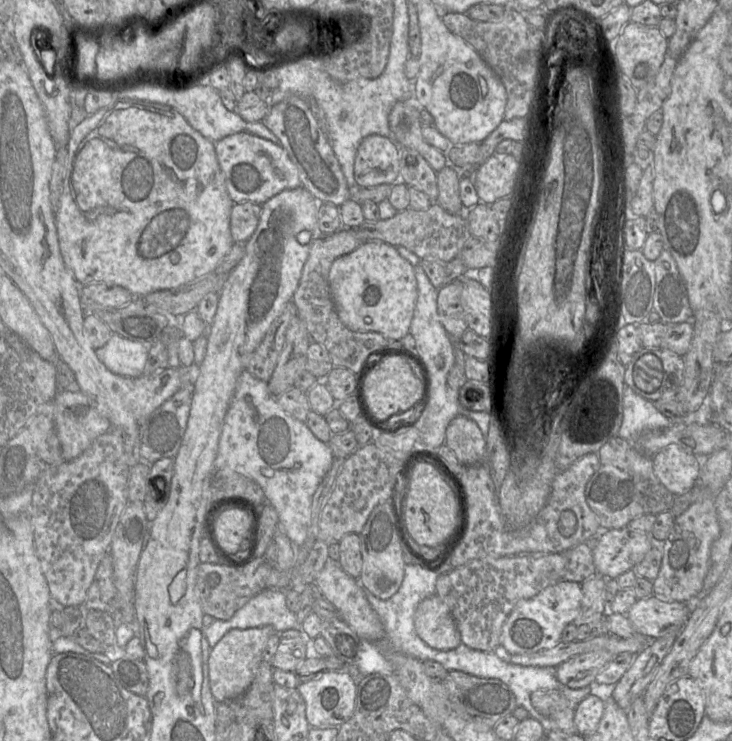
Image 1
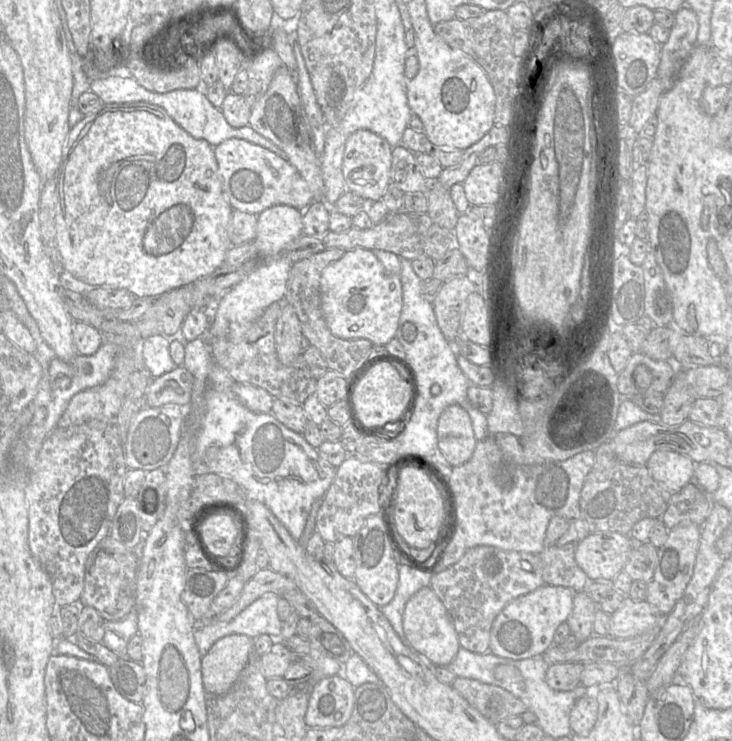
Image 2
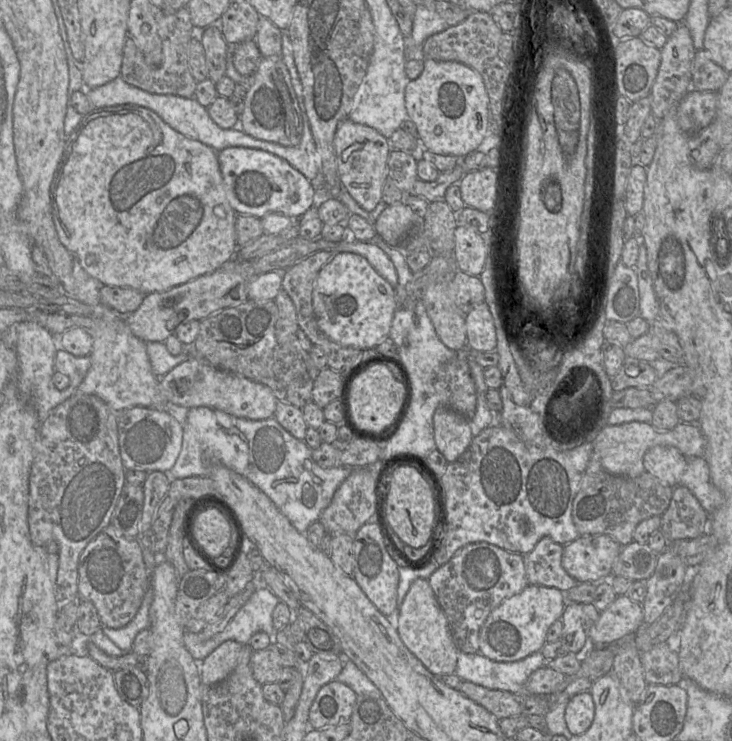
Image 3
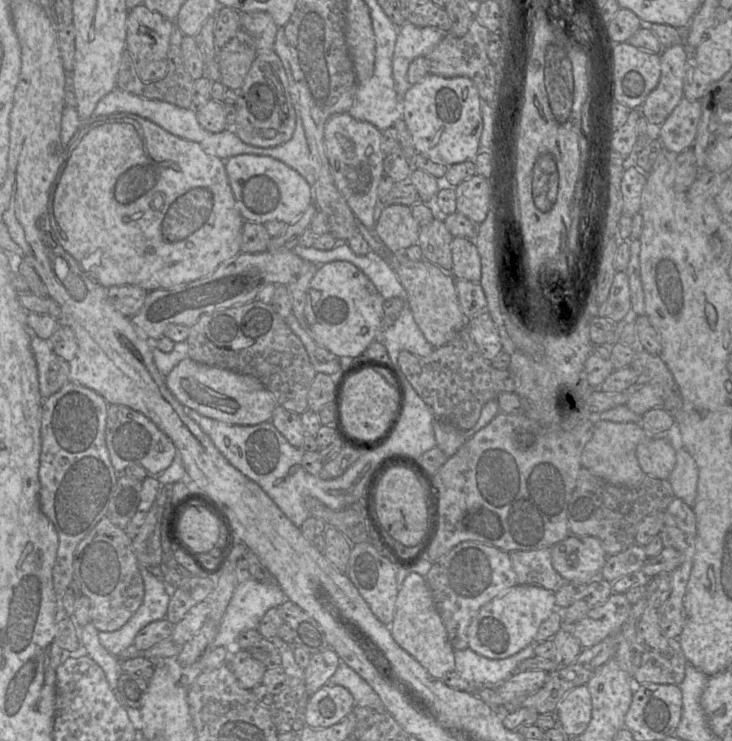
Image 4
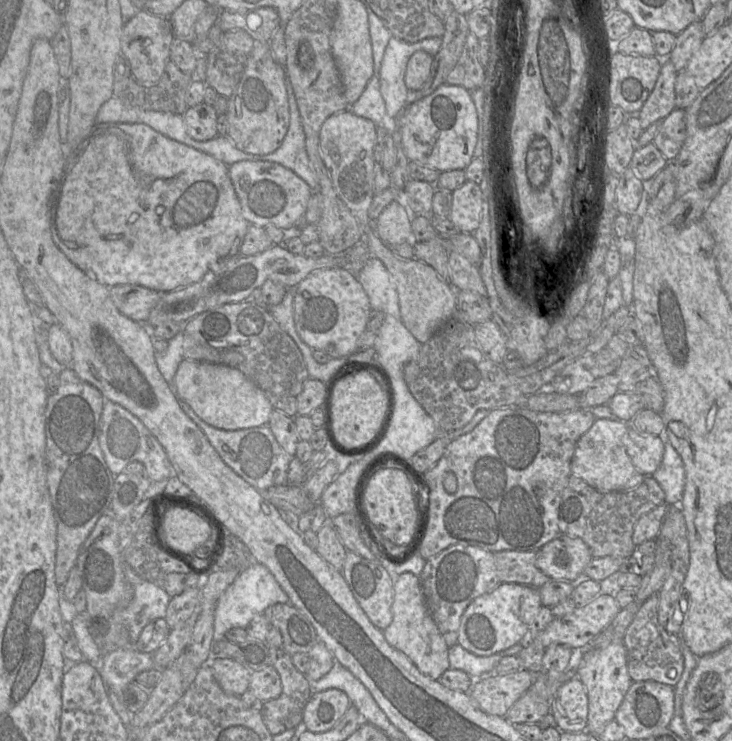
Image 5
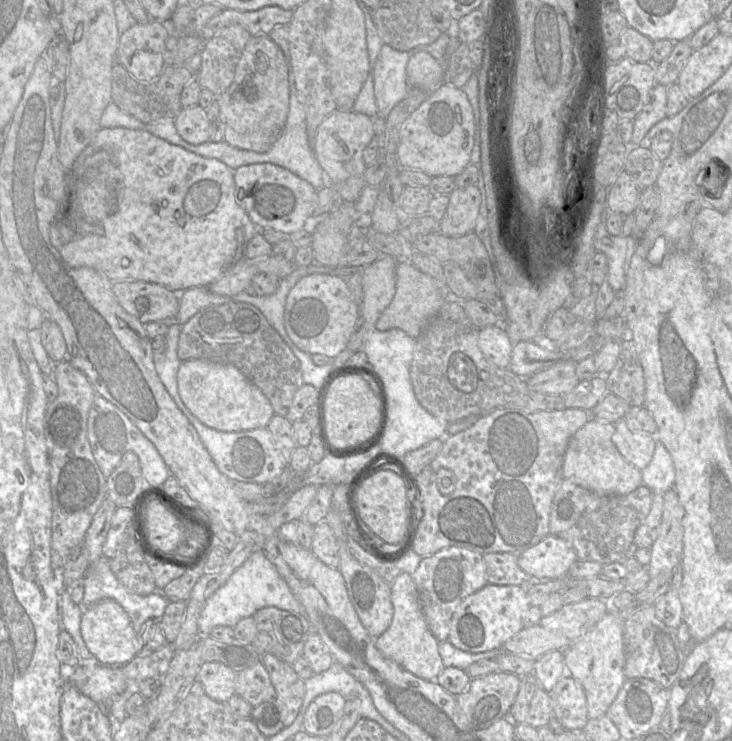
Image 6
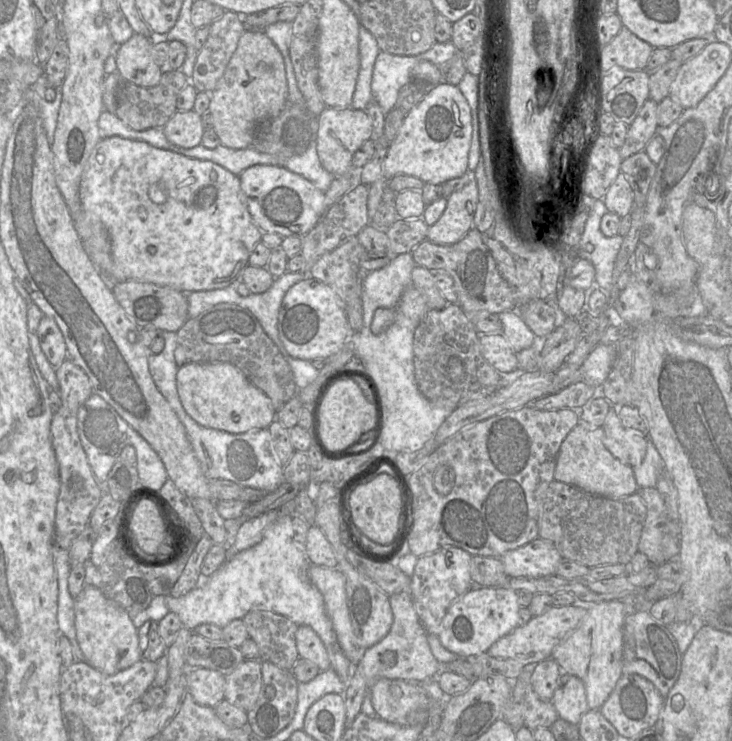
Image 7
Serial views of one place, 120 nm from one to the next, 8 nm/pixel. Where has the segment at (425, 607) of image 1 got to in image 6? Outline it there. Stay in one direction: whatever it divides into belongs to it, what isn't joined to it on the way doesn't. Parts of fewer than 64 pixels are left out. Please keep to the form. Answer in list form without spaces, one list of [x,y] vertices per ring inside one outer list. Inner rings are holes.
[[[402,571],[391,583],[391,601],[394,607],[393,619],[389,628],[375,639],[377,649],[415,676],[435,680],[444,669],[438,651],[439,641],[428,627],[411,574]]]

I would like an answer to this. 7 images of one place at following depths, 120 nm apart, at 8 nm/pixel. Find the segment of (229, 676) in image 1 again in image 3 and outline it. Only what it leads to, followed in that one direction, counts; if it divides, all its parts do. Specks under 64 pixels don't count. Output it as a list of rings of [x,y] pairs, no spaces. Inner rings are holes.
[[[227,640],[199,662],[202,683],[213,685],[225,680],[235,669],[243,646]]]

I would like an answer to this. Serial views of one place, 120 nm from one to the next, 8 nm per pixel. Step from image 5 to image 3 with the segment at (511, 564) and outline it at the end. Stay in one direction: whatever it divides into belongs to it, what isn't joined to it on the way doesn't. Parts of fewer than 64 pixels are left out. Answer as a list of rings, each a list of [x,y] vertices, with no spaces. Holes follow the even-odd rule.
[[[544,536],[535,548],[524,556],[524,565],[528,583],[545,587],[554,587],[566,593],[577,582],[562,566],[564,546],[549,536]]]

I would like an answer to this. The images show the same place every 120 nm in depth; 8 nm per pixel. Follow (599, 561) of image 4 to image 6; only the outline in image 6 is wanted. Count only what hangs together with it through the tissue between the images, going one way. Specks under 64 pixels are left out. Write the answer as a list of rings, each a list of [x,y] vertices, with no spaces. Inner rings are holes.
[[[549,534],[536,545],[518,555],[519,567],[529,574],[533,581],[549,581],[564,578],[571,565],[577,560],[574,549],[560,537]]]

